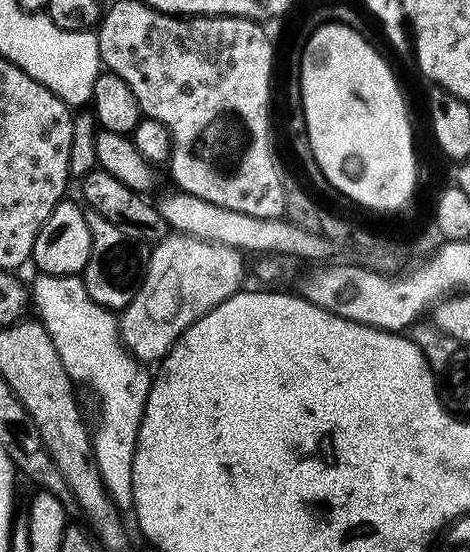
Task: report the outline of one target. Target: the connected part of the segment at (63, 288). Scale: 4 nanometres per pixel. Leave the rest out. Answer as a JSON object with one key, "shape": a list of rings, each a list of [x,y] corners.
{"shape":[[[37,273],[35,277],[32,286],[30,284],[30,300],[38,312],[39,321],[50,333],[51,343],[58,352],[63,368],[73,383],[81,387],[86,386],[98,399],[99,416],[96,426],[94,422],[93,446],[95,459],[98,460],[98,472],[102,472],[102,484],[106,484],[106,492],[121,512],[131,511],[134,500],[134,456],[137,436],[141,430],[146,400],[149,399],[153,373],[125,349],[120,339],[119,317],[113,311],[91,300],[81,275]]]}

